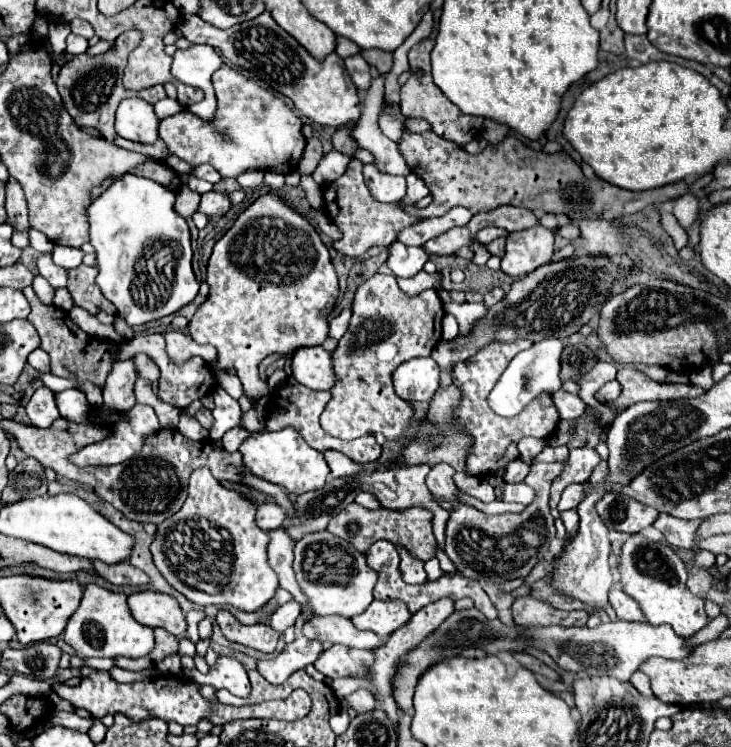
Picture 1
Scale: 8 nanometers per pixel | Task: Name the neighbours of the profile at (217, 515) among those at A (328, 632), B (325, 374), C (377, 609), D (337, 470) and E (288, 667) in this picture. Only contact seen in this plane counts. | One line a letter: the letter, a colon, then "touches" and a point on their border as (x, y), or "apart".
A: apart
B: apart
C: apart
D: apart
E: apart

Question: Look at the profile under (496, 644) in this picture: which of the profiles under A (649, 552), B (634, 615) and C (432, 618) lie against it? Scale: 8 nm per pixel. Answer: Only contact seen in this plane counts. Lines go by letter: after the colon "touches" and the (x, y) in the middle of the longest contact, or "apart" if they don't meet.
A: touches (670, 627)
B: touches (631, 621)
C: touches (405, 656)

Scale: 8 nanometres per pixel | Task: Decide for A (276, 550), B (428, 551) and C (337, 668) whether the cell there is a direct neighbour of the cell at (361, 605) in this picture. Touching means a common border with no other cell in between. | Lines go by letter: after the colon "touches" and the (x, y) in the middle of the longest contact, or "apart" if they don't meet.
A: touches (298, 582)
B: touches (346, 541)
C: apart

